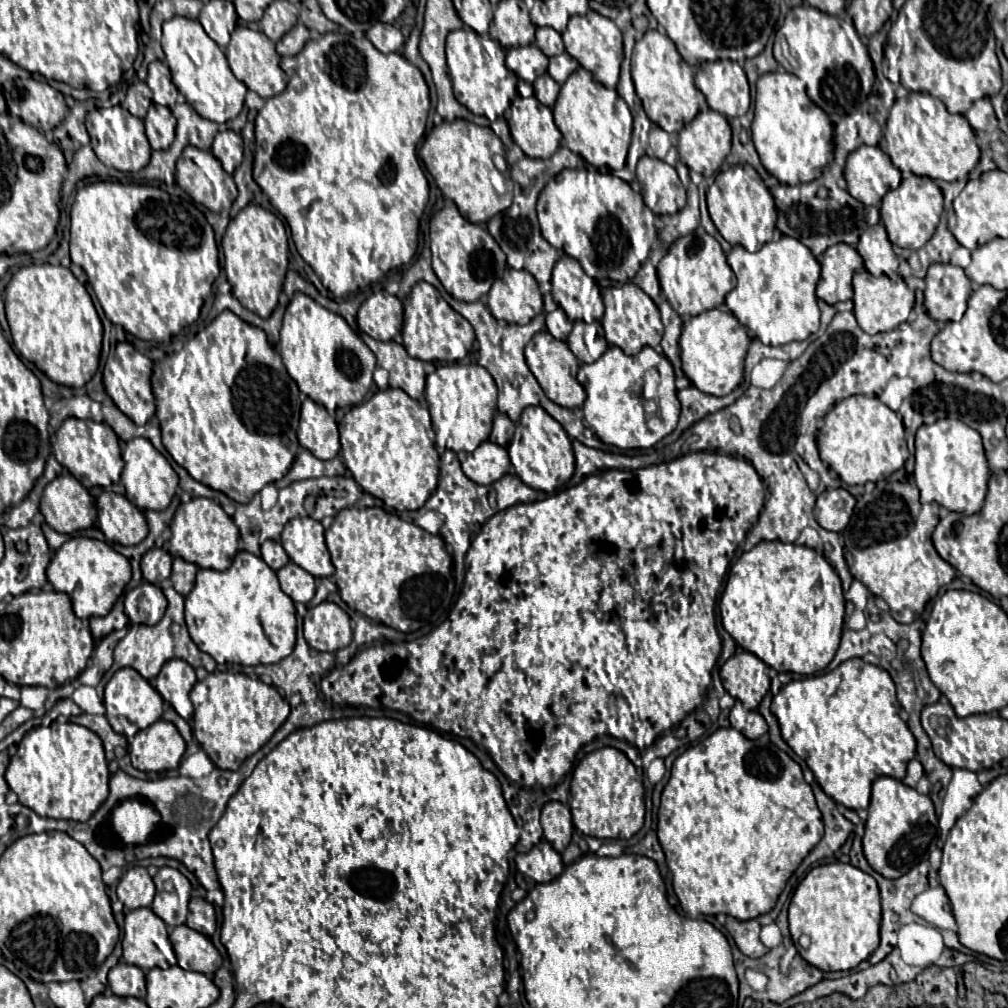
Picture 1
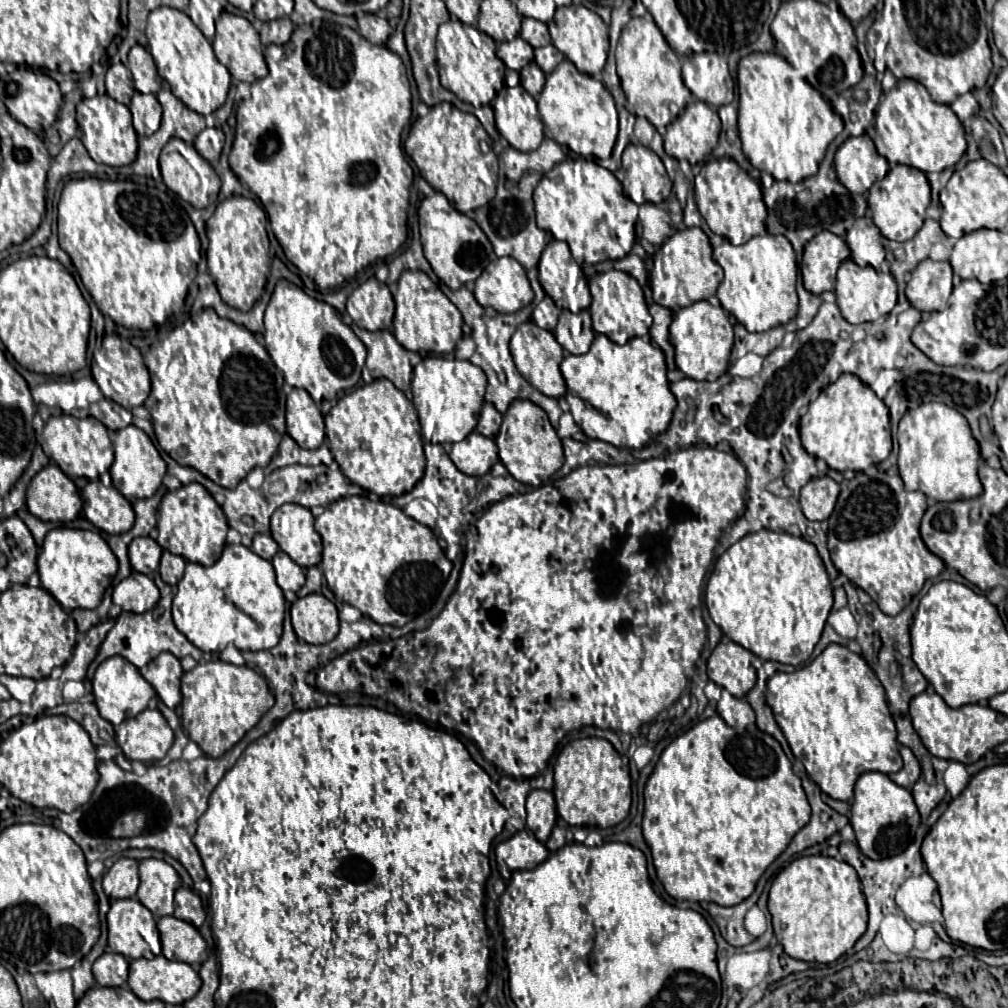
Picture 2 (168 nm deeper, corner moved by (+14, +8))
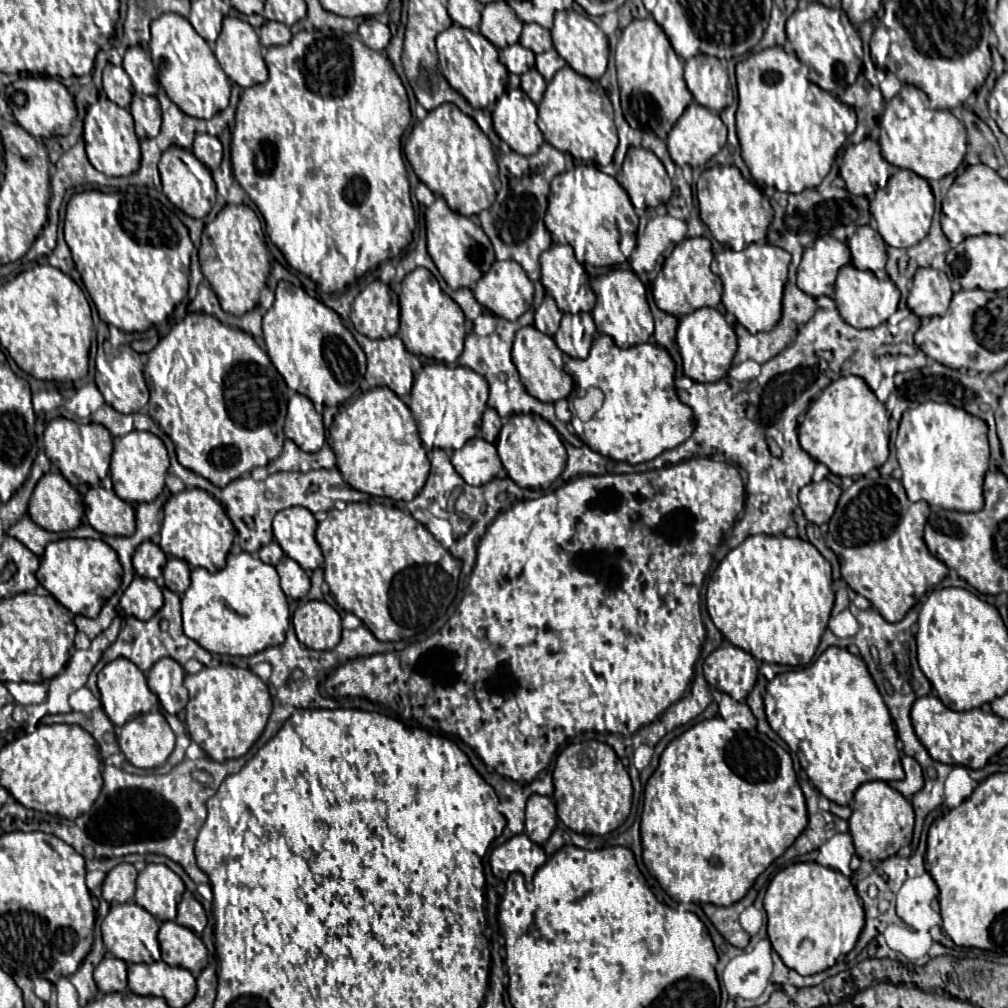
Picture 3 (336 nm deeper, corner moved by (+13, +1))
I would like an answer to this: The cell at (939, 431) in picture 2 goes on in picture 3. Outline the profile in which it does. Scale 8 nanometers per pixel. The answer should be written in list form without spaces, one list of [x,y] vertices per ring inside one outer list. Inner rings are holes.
[[[938,402],[920,404],[918,408],[906,410],[902,414],[896,438],[896,450],[898,450],[898,464],[902,470],[902,484],[906,488],[910,502],[926,500],[930,506],[940,506],[958,512],[976,512],[978,508],[982,508],[984,504],[982,480],[988,470],[988,456],[990,456],[986,424],[982,420],[970,416],[962,408],[954,408],[952,404],[938,404]]]

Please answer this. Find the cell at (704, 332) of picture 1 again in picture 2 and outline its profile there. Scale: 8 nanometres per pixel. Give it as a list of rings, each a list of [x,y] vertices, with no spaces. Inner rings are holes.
[[[697,301],[683,307],[675,313],[669,331],[675,347],[675,363],[687,377],[697,381],[715,381],[727,371],[733,347],[733,325],[729,323],[729,315],[721,305]]]

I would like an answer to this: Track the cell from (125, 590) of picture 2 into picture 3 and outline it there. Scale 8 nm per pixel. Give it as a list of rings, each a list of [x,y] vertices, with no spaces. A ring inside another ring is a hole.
[[[134,576],[132,584],[120,596],[120,606],[128,616],[136,616],[138,620],[150,620],[164,604],[162,590],[154,580],[146,580],[142,576]]]

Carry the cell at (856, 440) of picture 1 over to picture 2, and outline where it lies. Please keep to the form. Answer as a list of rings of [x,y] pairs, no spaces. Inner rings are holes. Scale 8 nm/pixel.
[[[843,373],[835,383],[825,387],[815,401],[809,403],[807,413],[801,417],[801,441],[809,455],[825,459],[827,465],[835,471],[865,471],[867,467],[881,463],[887,459],[891,451],[891,431],[889,431],[889,409],[887,405],[873,393],[869,385],[865,385],[859,377],[851,373]]]

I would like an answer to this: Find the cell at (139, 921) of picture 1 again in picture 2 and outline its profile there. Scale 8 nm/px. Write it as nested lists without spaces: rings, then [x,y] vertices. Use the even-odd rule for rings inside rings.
[[[117,899],[111,903],[107,913],[107,927],[109,927],[109,947],[113,953],[121,953],[127,959],[147,957],[151,951],[153,955],[159,953],[159,933],[155,927],[153,913],[141,905],[137,899]]]

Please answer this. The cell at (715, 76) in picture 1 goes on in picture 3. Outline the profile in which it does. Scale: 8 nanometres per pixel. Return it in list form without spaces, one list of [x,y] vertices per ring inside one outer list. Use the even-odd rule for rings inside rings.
[[[694,56],[684,66],[684,80],[694,100],[714,112],[728,106],[728,72],[718,58]]]

